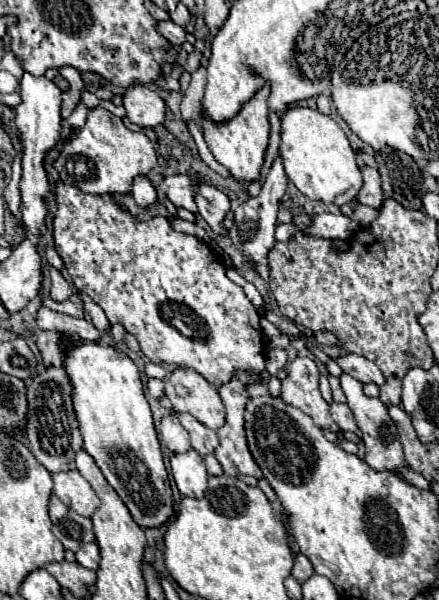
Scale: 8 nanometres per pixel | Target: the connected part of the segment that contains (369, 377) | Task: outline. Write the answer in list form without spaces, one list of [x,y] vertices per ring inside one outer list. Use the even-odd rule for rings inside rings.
[[[344,353],[344,355],[336,357],[336,363],[342,367],[344,373],[350,373],[354,379],[358,379],[362,383],[370,383],[370,381],[376,385],[384,383],[382,371],[366,357],[360,357],[354,353]]]

